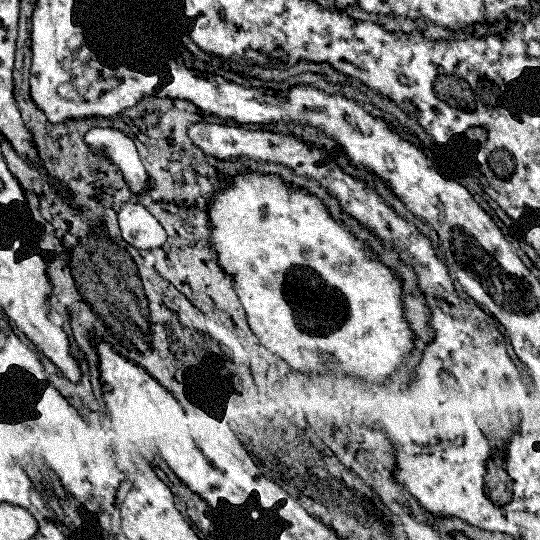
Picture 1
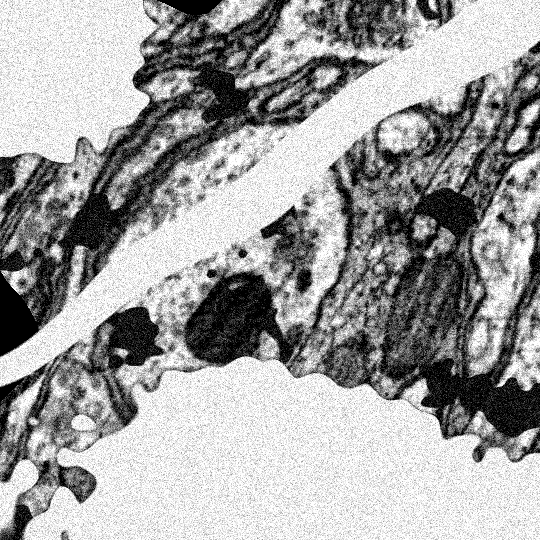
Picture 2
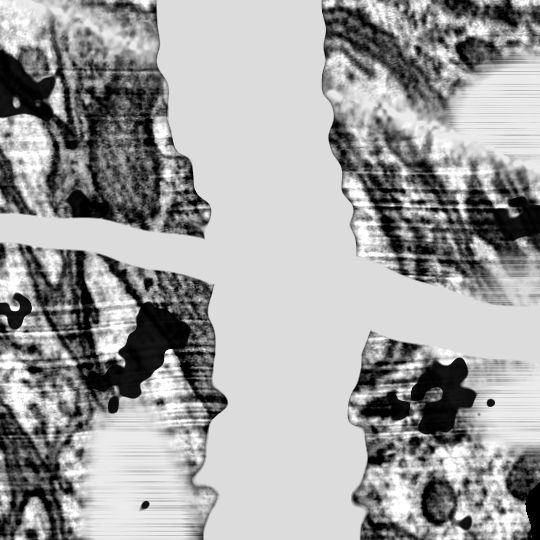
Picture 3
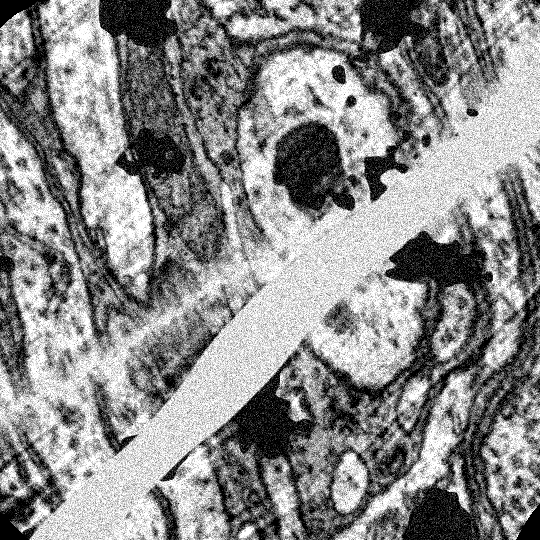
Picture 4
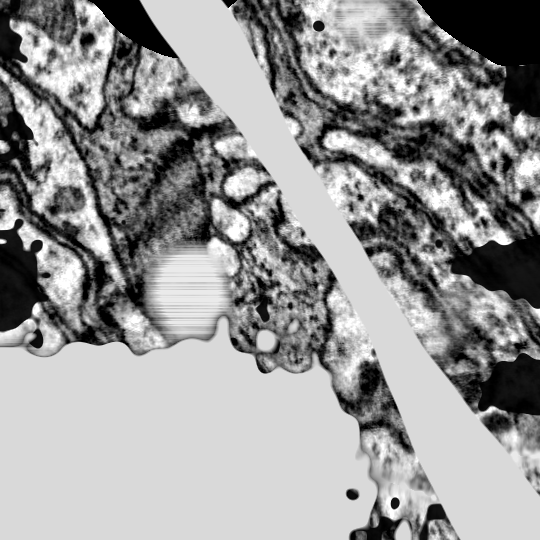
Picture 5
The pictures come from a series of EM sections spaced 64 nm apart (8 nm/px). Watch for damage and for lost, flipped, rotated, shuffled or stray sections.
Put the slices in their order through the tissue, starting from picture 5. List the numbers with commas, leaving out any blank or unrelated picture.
5, 3, 1, 4, 2

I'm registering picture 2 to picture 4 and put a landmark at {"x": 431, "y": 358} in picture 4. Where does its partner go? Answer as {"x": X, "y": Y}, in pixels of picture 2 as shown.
{"x": 231, "y": 123}

